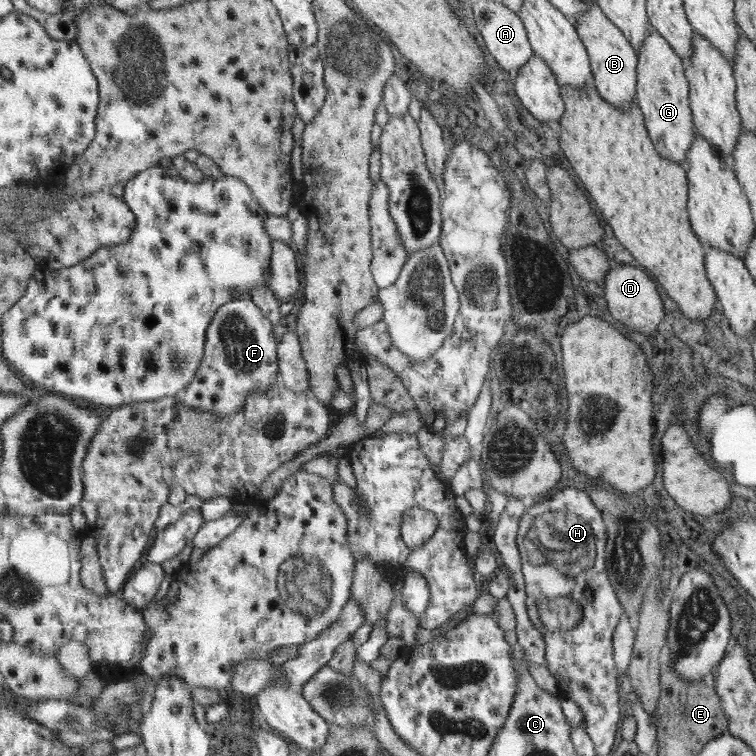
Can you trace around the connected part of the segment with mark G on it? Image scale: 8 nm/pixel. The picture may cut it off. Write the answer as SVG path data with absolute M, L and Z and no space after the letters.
M651 28L643 51L638 53L638 95L636 100L646 117L650 137L659 148L659 156L686 168L686 154L693 140L690 102L687 100L687 79L683 76L679 56L667 45L665 38Z

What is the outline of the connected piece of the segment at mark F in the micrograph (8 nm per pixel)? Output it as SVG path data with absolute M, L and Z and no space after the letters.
M245 294L241 299L233 299L219 307L211 326L207 329L206 354L203 366L199 367L198 376L191 382L179 399L183 407L217 415L234 415L246 407L246 397L255 392L268 392L274 384L281 382L279 360L279 342L273 336L271 320L261 312L261 308L251 300L251 294Z

